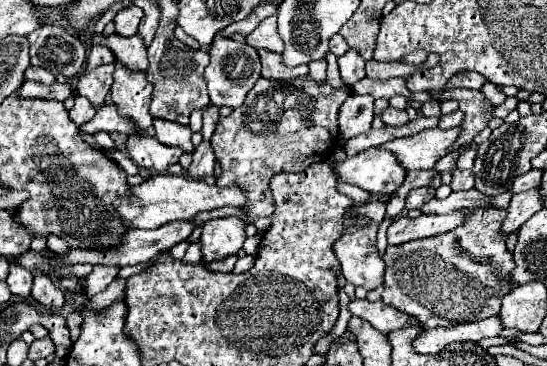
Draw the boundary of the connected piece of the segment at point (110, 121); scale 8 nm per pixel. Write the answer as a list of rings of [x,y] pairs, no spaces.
[[[103,105],[97,109],[95,117],[81,127],[83,133],[95,133],[95,131],[117,131],[123,135],[135,135],[141,133],[141,129],[135,125],[135,121],[121,117],[115,105]]]

